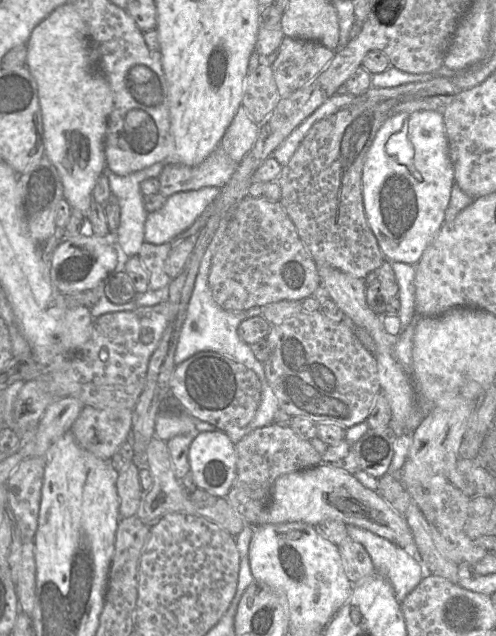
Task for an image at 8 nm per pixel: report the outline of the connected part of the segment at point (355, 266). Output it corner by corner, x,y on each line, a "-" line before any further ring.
363,101
361,103
352,104
316,122
308,131
308,133
300,143
299,147
297,148
297,150
295,151
295,153
293,154
289,162
282,167
281,173
277,178
277,182
281,187
280,203
282,204
289,218
294,223
301,241
303,242
306,249
313,257
314,261
317,264
317,267
319,265
329,265
344,273
350,274
360,279
365,279
369,273
379,268
381,264
386,260
378,245
377,239
369,226
366,213
365,213
365,208
363,203
363,192
362,192
362,174
363,174
364,162
367,153
374,141
374,138
378,130
382,126
385,119
388,118
388,117
384,117
379,113
378,111
379,103
380,102
376,102
376,101

